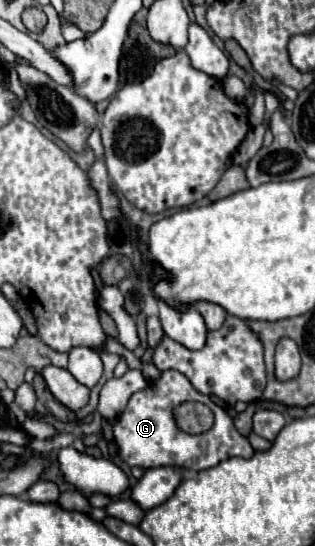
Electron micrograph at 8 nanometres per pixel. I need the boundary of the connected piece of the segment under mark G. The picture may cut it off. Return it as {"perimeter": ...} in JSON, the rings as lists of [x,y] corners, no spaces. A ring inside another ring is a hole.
{"perimeter":[[[176,370],[162,372],[160,380],[152,382],[148,388],[132,394],[126,410],[122,416],[114,422],[114,440],[118,444],[120,456],[130,466],[140,468],[158,468],[158,466],[180,466],[184,470],[206,470],[222,460],[240,456],[250,458],[254,454],[254,448],[250,446],[248,438],[240,436],[238,430],[232,424],[232,418],[226,414],[224,408],[214,404],[208,396],[196,392],[188,378]],[[182,402],[202,402],[210,406],[214,412],[214,426],[204,434],[188,434],[182,432],[174,420],[174,408]]]}

